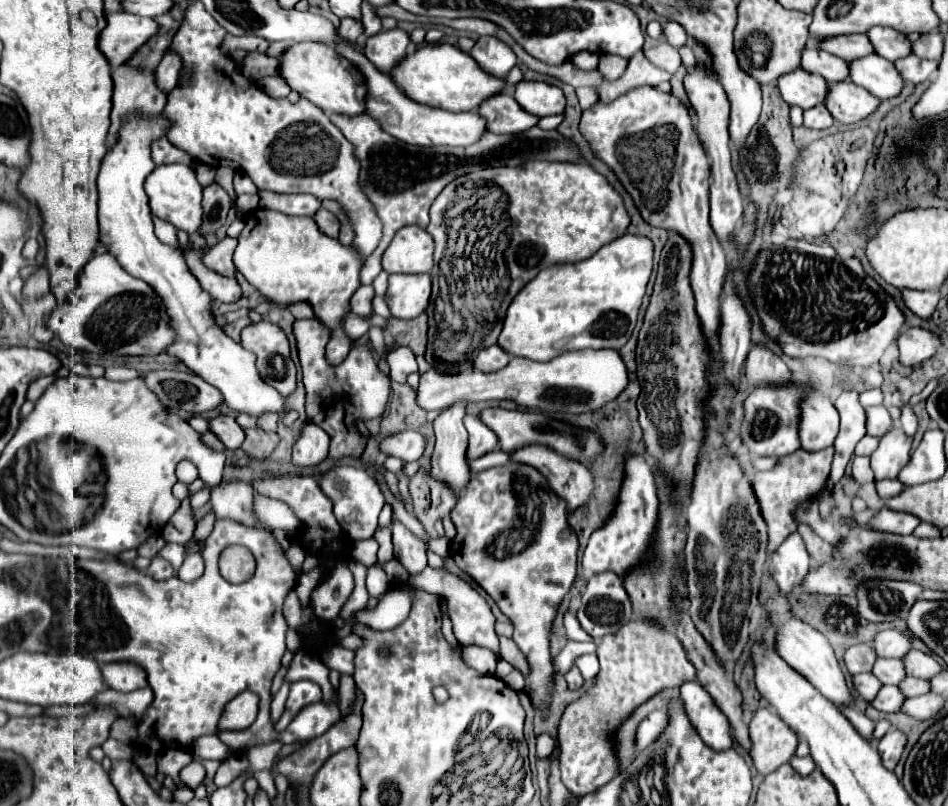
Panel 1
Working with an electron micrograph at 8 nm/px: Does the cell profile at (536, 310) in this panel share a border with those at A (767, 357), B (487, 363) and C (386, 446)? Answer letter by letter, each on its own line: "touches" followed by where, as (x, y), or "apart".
A: apart
B: touches (503, 349)
C: apart

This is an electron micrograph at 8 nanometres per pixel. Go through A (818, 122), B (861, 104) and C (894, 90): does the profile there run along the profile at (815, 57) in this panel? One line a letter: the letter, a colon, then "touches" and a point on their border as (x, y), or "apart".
A: apart
B: touches (839, 81)
C: touches (849, 70)

